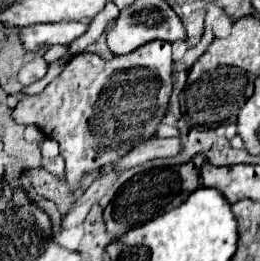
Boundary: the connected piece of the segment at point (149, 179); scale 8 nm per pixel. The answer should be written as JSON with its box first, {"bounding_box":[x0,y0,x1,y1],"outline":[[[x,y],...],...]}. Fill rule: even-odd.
{"bounding_box":[103,154,207,238],"outline":[[[197,154],[191,162],[181,166],[169,166],[169,168],[153,168],[147,172],[135,174],[113,198],[113,202],[105,208],[103,218],[107,232],[119,238],[121,234],[153,220],[159,214],[165,214],[177,206],[181,206],[199,186],[201,186],[201,166],[207,164],[207,158]]]}

